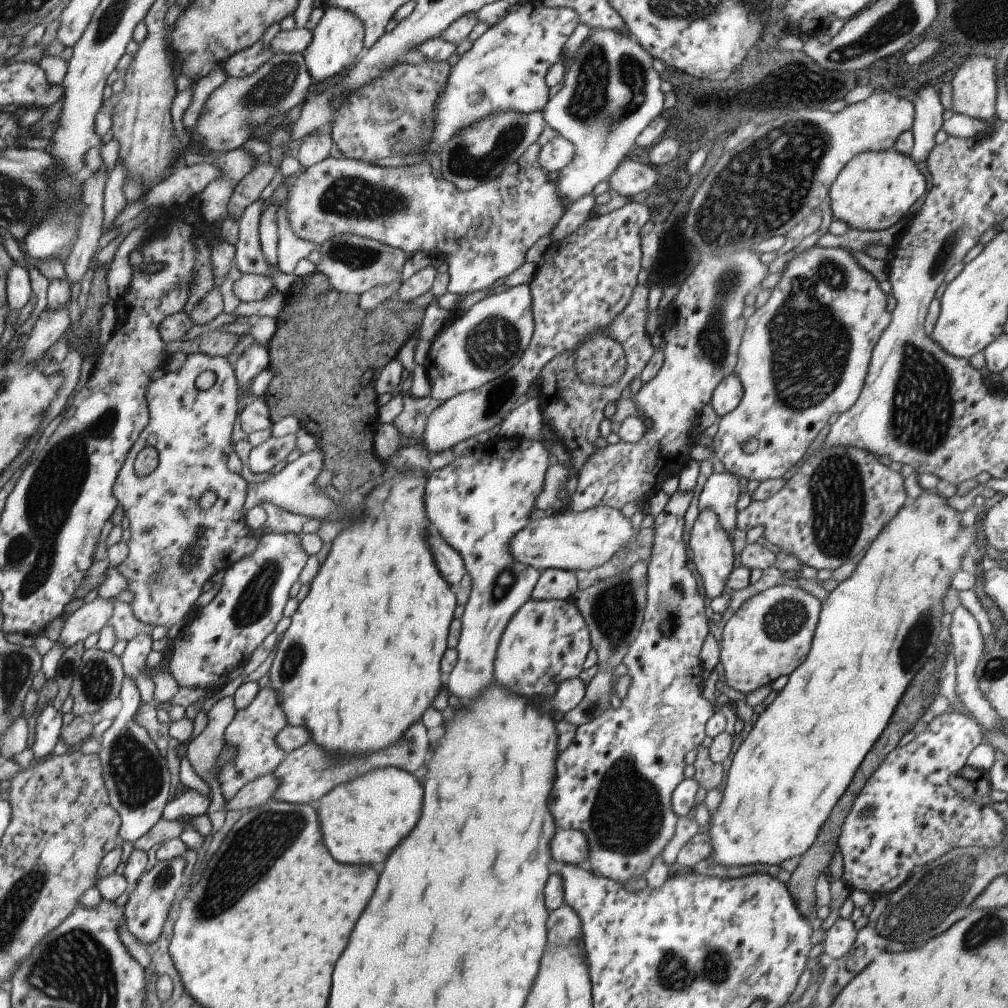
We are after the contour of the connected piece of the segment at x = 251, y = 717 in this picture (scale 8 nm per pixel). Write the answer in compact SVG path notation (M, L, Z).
M270 684L260 689L256 698L246 708L237 709L232 722L225 730L225 742L234 745L237 753L233 761L218 770L218 782L227 801L247 782L275 772L287 755L277 743L278 733L286 725L287 716Z

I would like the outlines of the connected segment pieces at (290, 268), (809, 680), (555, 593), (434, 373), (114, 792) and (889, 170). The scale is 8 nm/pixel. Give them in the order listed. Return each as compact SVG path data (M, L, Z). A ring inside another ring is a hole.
M287 200L279 206L277 212L278 224L278 251L277 251L277 268L283 273L293 274L300 260L307 258L312 250L319 250L320 245L313 242L306 242L292 232L292 226L287 219L286 211Z
M933 490L924 491L915 501L908 500L900 508L900 512L890 520L890 524L886 524L886 528L880 532L880 536L870 544L870 548L866 550L866 560L862 558L858 562L858 568L850 574L850 578L840 582L830 592L828 599L821 604L819 621L804 664L789 674L788 682L784 688L777 692L775 700L758 716L751 732L743 740L740 748L736 750L734 758L732 758L732 764L728 776L726 776L726 789L719 807L712 813L712 826L710 826L709 831L710 838L712 838L709 843L713 848L711 856L718 864L724 866L779 865L786 858L802 856L814 844L822 824L826 822L830 811L836 806L847 786L851 783L854 773L864 760L864 756L872 750L876 740L886 730L891 716L906 689L910 686L911 680L941 646L938 641L938 634L942 628L944 598L951 587L952 576L961 570L962 556L969 550L969 547L974 550L976 541L975 526L967 530L961 529L961 517L962 514L956 512L952 506L948 506L947 498L934 494Z
M556 569L544 570L538 578L532 592L532 600L566 600L578 590L577 578L572 571L562 571Z
M520 284L496 294L489 293L462 316L452 315L431 342L428 352L426 368L431 397L444 403L504 376L518 364L535 330L531 296L529 286Z
M123 677L119 698L122 701L122 708L120 708L120 712L110 728L100 738L99 757L101 758L103 779L109 790L110 804L119 812L121 818L120 842L136 842L161 819L163 808L168 802L168 796L170 796L170 771L166 767L166 758L162 756L162 752L154 744L150 733L134 720L136 711L140 708L141 698L133 678Z
M894 148L864 152L854 156L842 168L828 196L833 217L860 231L882 231L896 225L924 194L926 178L909 155Z

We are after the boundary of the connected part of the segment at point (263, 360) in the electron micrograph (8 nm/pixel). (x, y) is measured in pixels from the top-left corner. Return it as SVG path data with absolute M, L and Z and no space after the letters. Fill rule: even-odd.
M254 342L240 355L238 359L233 359L234 374L238 382L239 391L238 414L244 410L242 399L247 399L248 386L252 380L268 367L267 348Z

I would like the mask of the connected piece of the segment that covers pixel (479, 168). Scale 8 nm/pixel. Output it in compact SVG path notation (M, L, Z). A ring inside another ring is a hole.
M514 110L488 114L486 118L480 118L478 122L458 130L458 134L452 136L439 150L442 177L462 192L490 182L501 176L508 162L517 163L523 160L525 153L537 142L545 126L542 110L530 114L520 114Z

